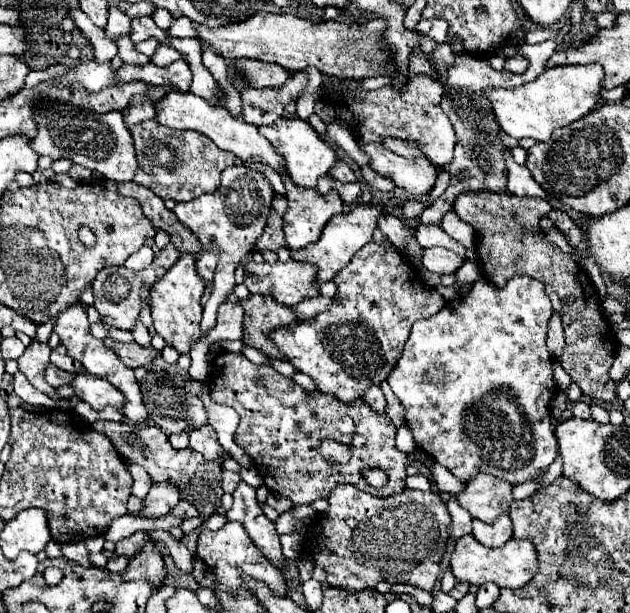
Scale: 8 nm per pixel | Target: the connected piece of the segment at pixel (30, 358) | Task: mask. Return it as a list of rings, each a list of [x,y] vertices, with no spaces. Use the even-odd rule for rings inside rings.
[[[33,341],[27,347],[27,351],[21,355],[21,359],[17,361],[19,363],[19,371],[33,383],[33,387],[37,387],[39,391],[47,393],[51,399],[55,399],[61,409],[71,409],[69,407],[69,399],[57,397],[55,389],[51,385],[47,385],[47,381],[43,379],[43,371],[45,371],[45,367],[49,363],[49,353],[51,353],[49,345],[41,345],[41,343]]]

